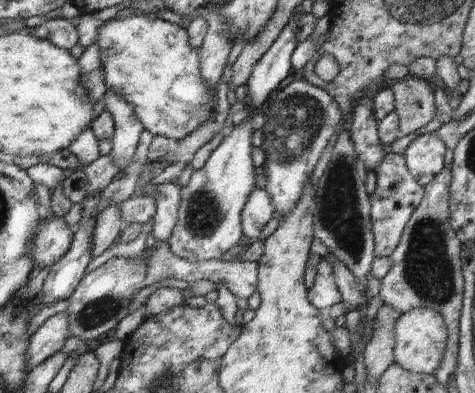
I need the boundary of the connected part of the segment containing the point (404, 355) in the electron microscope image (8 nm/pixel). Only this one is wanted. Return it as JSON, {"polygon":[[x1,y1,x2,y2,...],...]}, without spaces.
{"polygon":[[413,308,407,314,401,314,395,322,395,348,393,356,397,366,411,374,425,374,433,376,447,352,447,330,443,316,431,308]]}

